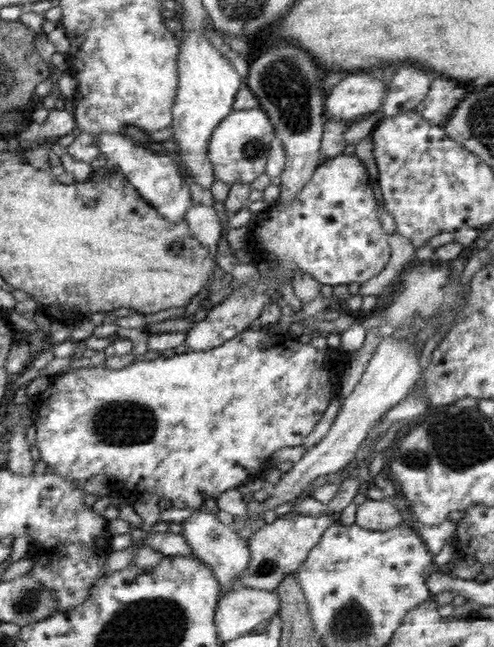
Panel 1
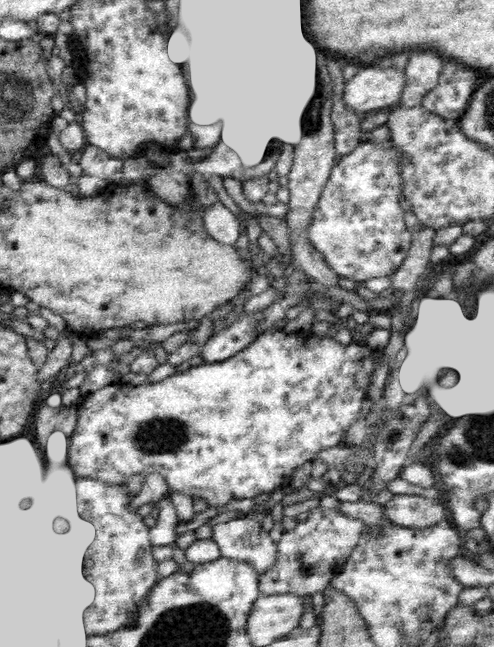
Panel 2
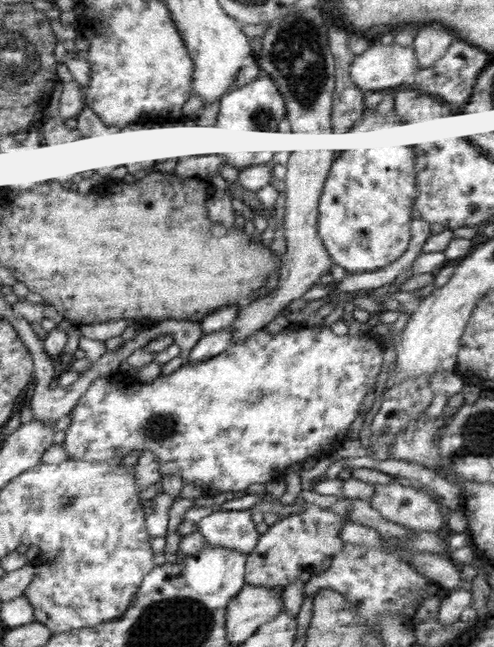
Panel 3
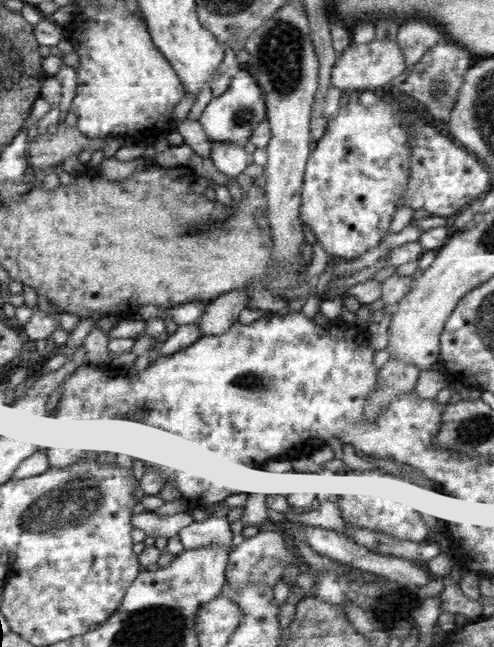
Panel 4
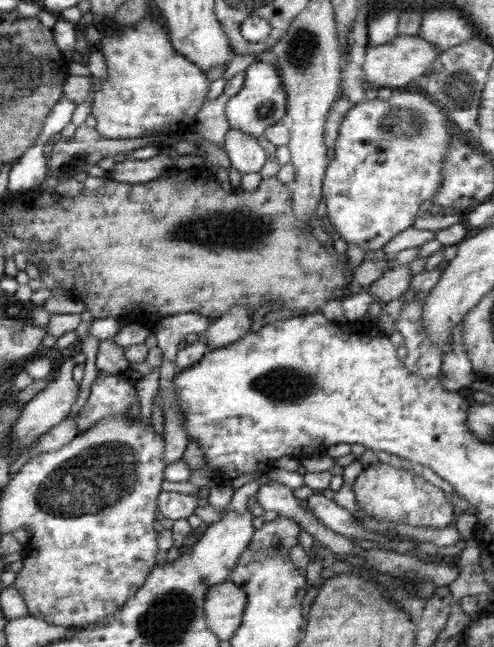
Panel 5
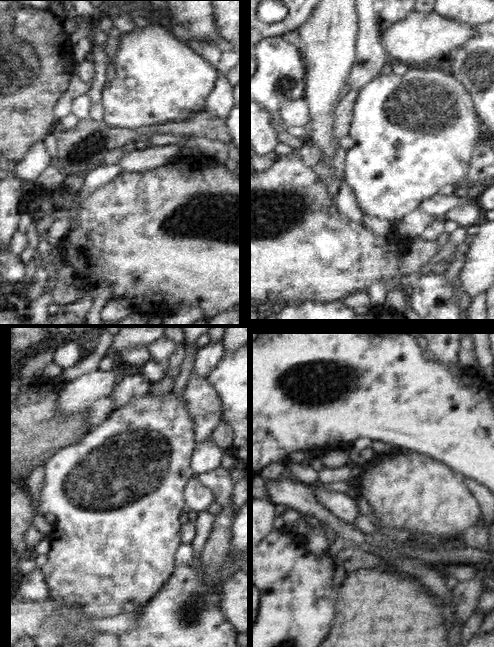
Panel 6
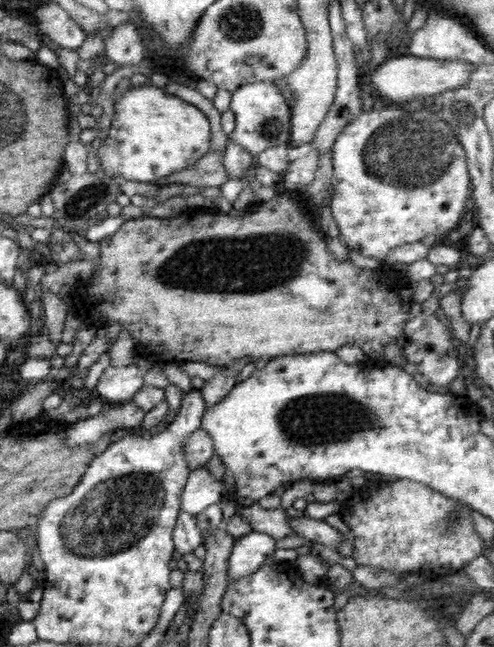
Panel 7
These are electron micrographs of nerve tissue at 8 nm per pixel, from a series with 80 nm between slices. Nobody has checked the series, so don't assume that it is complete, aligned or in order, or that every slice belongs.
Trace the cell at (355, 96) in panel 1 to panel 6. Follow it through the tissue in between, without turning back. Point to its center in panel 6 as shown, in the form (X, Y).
(422, 36)

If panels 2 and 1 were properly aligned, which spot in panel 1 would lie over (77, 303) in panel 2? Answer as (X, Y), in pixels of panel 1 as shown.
(56, 287)

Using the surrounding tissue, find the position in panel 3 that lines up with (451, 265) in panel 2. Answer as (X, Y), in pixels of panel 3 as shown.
(449, 268)

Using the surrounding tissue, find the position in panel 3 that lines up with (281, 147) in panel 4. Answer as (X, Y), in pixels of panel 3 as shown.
(302, 157)

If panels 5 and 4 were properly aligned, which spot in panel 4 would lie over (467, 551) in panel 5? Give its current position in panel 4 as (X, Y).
(447, 569)

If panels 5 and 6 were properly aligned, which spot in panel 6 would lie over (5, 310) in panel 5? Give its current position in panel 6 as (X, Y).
(11, 300)

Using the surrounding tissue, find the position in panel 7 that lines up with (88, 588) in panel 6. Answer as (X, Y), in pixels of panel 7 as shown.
(81, 637)

